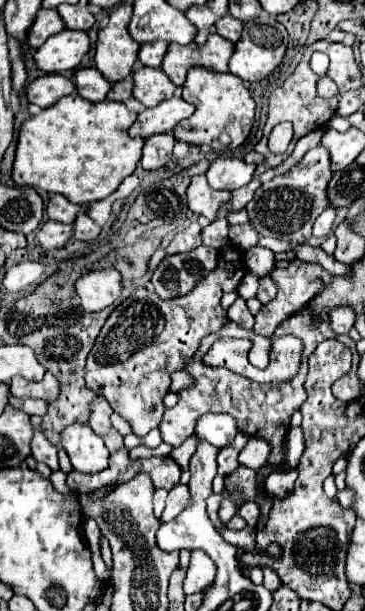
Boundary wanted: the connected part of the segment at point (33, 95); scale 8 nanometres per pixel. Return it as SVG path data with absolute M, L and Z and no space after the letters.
M56 73L42 75L26 87L26 99L30 103L36 103L42 109L54 105L60 97L70 95L70 93L74 93L74 83L62 75L56 75Z

